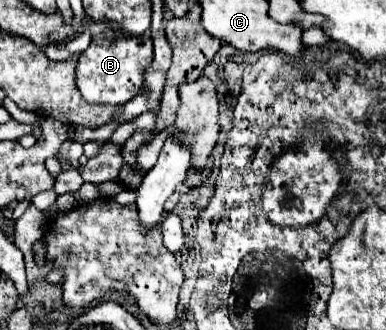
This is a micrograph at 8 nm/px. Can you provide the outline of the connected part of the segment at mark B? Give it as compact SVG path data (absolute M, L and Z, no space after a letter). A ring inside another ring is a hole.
M102 28L98 34L92 36L90 46L78 58L76 86L78 86L80 94L86 98L86 102L90 102L90 104L122 106L128 100L132 100L144 88L144 68L152 62L152 58L154 58L152 38L148 38L148 36L128 36L128 38L124 38L124 34L116 34L116 30L112 30L112 28Z

